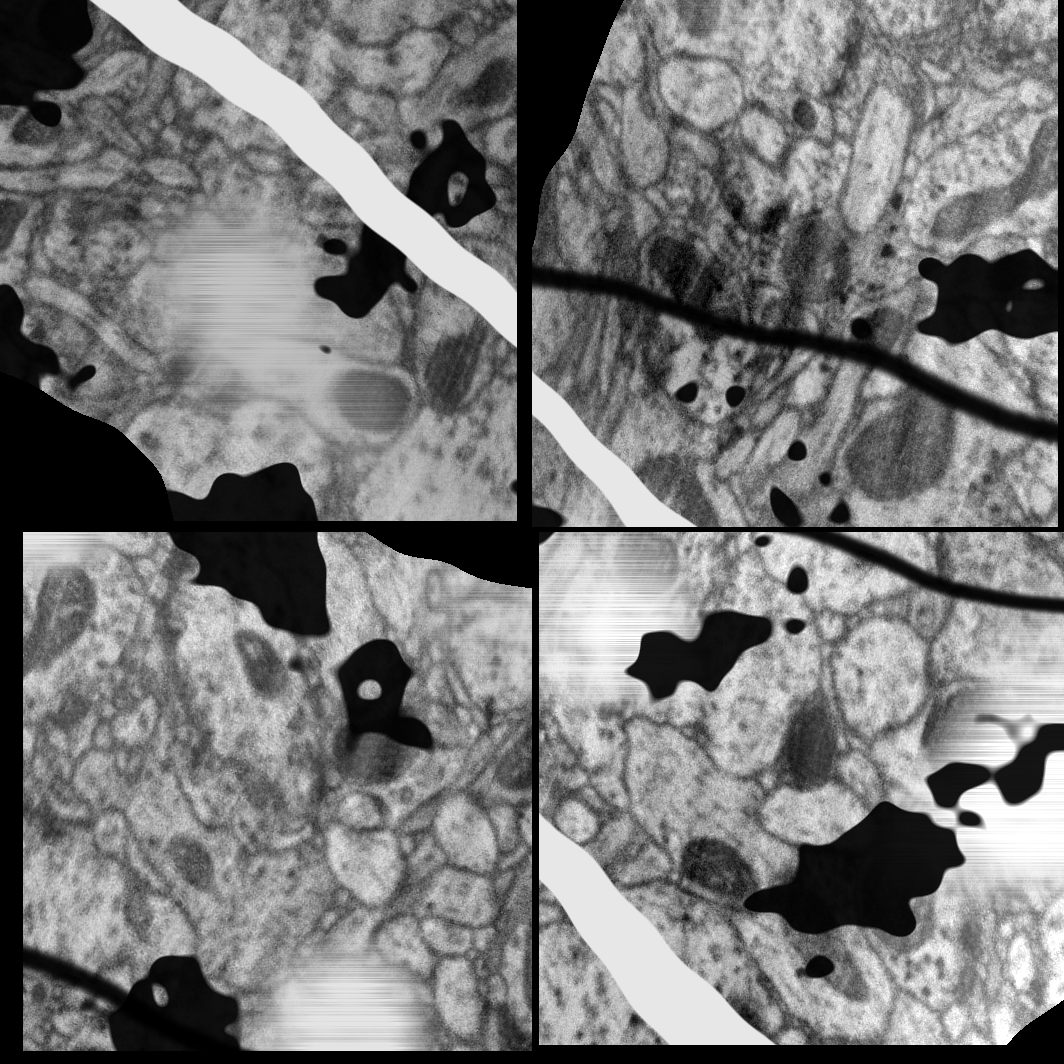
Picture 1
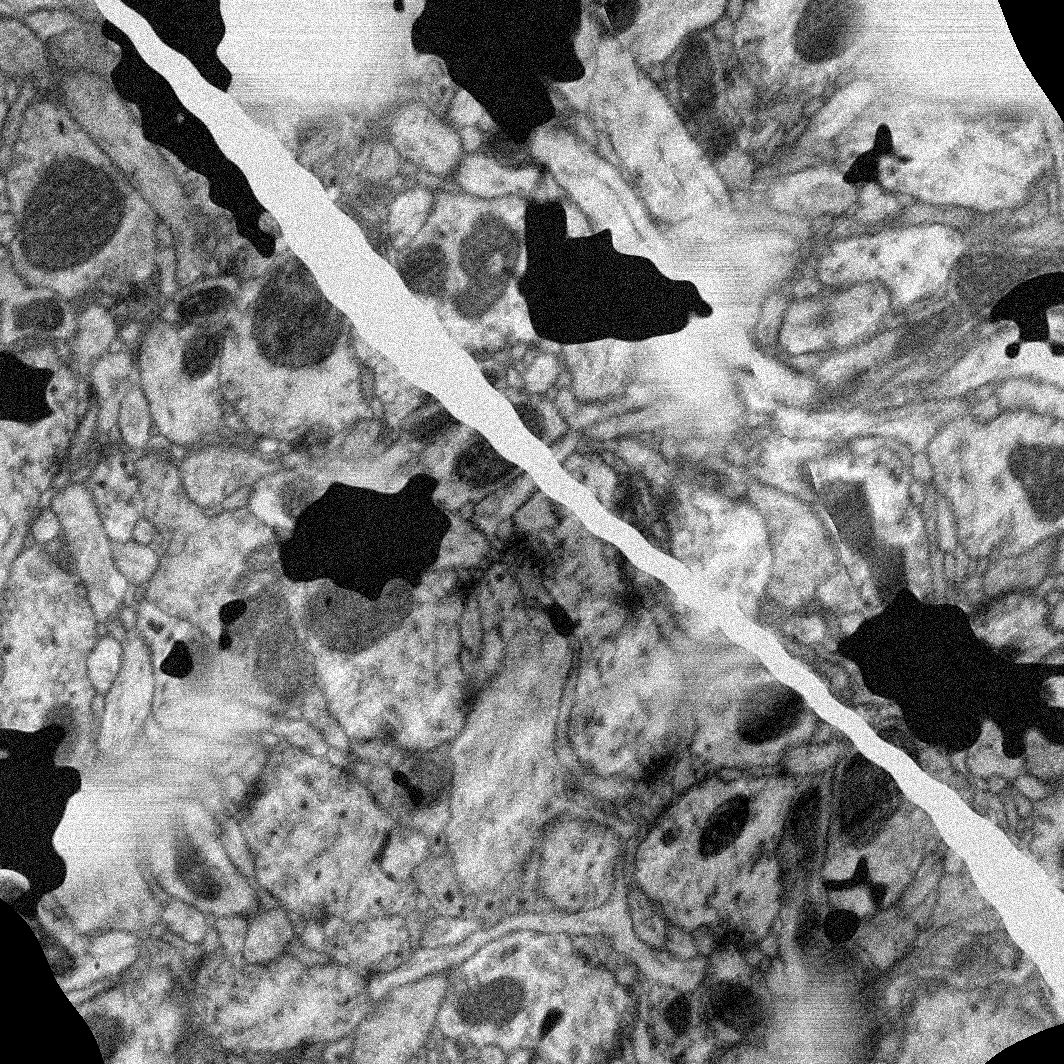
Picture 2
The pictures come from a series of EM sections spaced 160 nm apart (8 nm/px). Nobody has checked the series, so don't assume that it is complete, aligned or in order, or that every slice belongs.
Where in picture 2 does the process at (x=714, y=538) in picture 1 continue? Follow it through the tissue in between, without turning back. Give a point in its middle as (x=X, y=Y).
(x=484, y=455)

